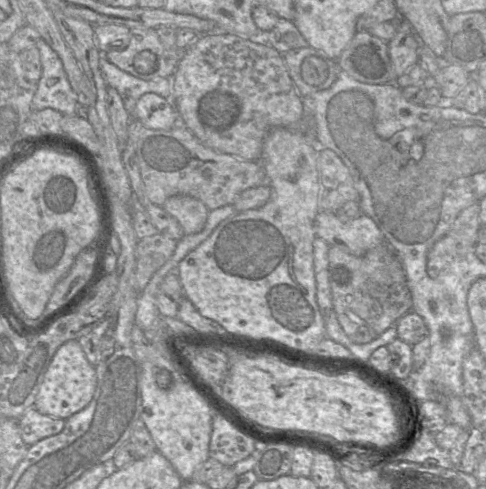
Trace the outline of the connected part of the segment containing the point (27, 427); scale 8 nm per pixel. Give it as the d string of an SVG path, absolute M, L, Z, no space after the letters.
M30 409L17 423L22 440L31 446L44 438L59 434L65 426L65 419L53 418Z

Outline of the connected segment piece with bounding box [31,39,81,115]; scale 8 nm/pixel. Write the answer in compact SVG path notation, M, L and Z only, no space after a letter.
M43 40L37 43L40 50L42 77L31 107L34 111L51 108L63 115L81 112L78 94L72 89L62 61L55 51Z

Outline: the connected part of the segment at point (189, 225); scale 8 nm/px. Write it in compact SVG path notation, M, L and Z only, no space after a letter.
M187 195L169 197L162 207L179 222L185 235L201 231L209 213L200 200Z

